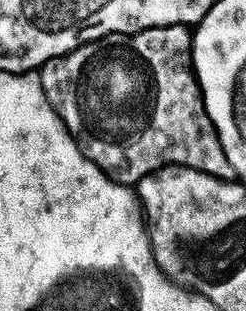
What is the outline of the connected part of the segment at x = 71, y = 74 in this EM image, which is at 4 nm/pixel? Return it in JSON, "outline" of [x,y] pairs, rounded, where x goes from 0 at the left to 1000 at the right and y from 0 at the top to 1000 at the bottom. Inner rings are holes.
{"outline":[[[638,80],[634,87],[618,87],[614,93],[589,93],[585,100],[569,100],[565,106],[524,103],[516,109],[504,106],[451,106],[439,119],[411,119],[398,132],[366,132],[354,145],[329,145],[325,151],[309,151],[289,164],[289,170],[272,170],[260,186],[260,206],[268,206],[268,248],[276,257],[301,270],[301,312],[317,322],[317,363],[333,373],[333,441],[325,428],[325,463],[333,482],[350,489],[350,502],[366,505],[382,514],[386,524],[402,531],[411,543],[423,547],[427,556],[443,556],[451,569],[463,572],[467,582],[488,582],[500,588],[553,588],[573,569],[602,569],[614,556],[638,556],[650,543],[671,543],[679,537],[720,537],[728,531],[764,531],[776,537],[801,534],[809,527],[805,518],[817,505],[870,505],[890,502],[894,469],[886,463],[886,424],[870,415],[870,399],[862,395],[862,383],[846,370],[846,357],[829,344],[829,331],[821,328],[821,296],[805,286],[805,260],[789,248],[789,225],[772,203],[772,135],[780,129],[780,106],[760,84],[748,80]]]}

